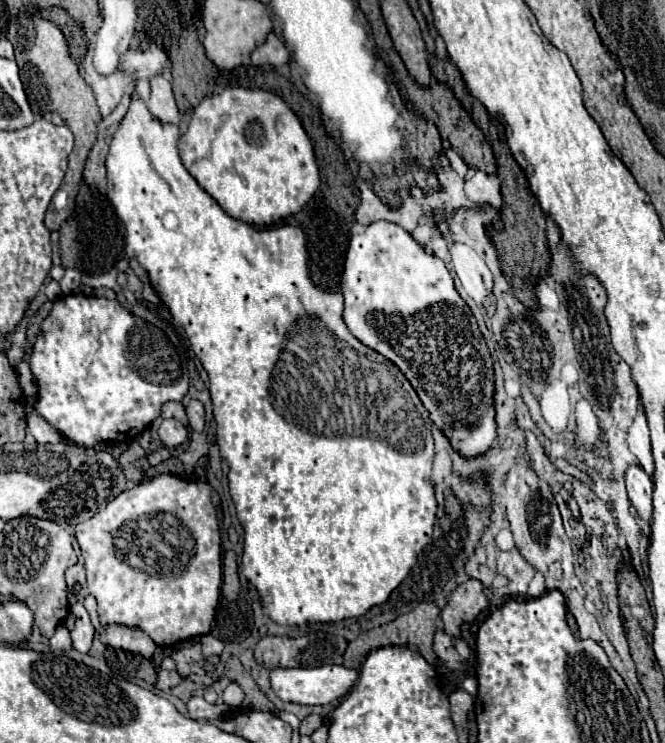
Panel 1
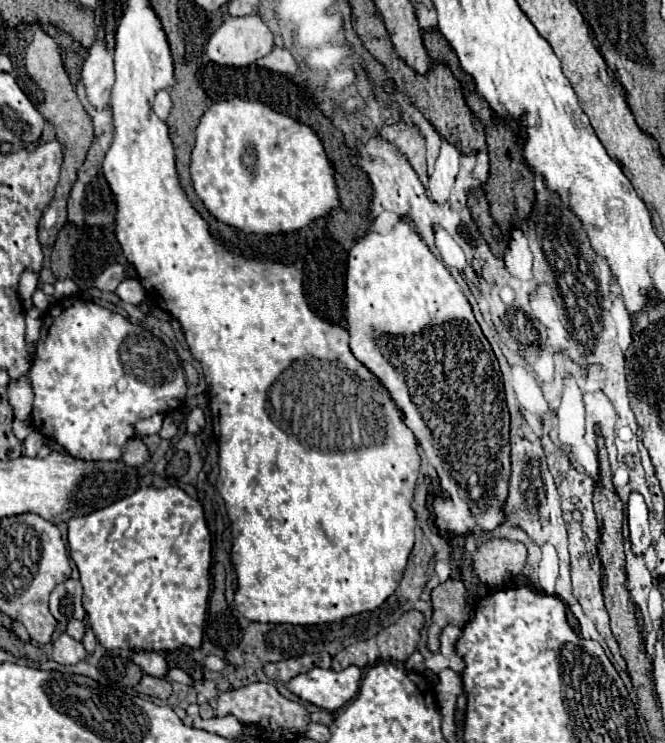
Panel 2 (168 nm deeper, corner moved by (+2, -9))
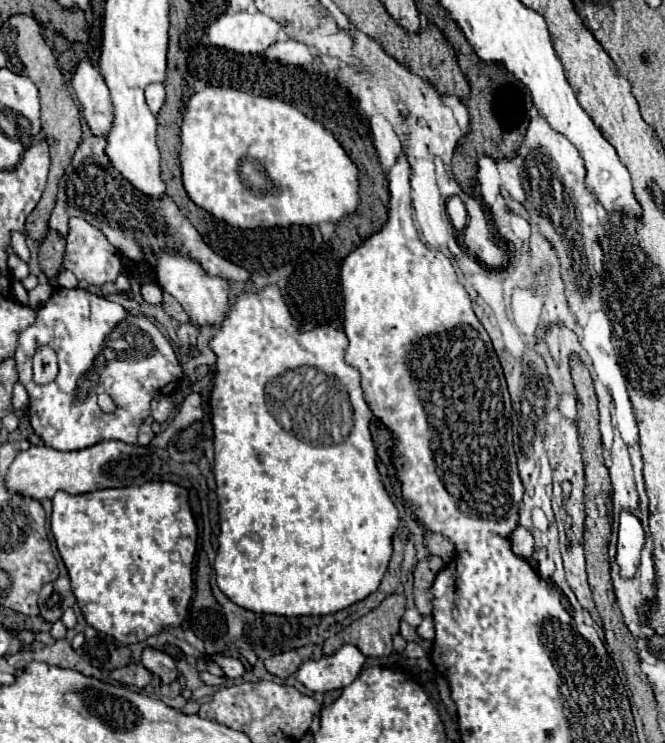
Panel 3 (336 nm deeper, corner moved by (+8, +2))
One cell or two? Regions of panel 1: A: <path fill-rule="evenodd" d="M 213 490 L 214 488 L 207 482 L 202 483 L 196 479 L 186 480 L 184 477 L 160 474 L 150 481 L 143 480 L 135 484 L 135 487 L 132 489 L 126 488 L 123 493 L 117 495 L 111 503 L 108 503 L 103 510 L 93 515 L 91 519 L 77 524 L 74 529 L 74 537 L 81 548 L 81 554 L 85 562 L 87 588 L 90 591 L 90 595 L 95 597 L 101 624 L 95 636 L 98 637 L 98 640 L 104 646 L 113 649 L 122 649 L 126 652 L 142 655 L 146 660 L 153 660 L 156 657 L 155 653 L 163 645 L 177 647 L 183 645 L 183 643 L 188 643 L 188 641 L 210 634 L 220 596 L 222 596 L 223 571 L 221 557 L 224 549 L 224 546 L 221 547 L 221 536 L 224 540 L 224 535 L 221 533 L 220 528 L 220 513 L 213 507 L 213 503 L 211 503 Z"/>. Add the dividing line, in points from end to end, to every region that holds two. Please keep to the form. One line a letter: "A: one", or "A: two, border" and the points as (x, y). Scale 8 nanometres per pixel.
A: two, border (101, 625), (116, 622), (128, 626), (136, 626), (159, 646)

